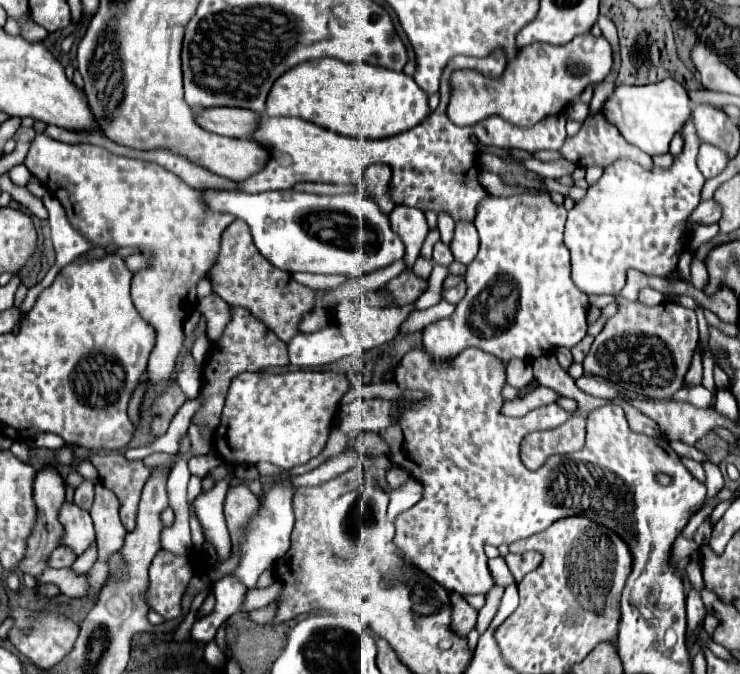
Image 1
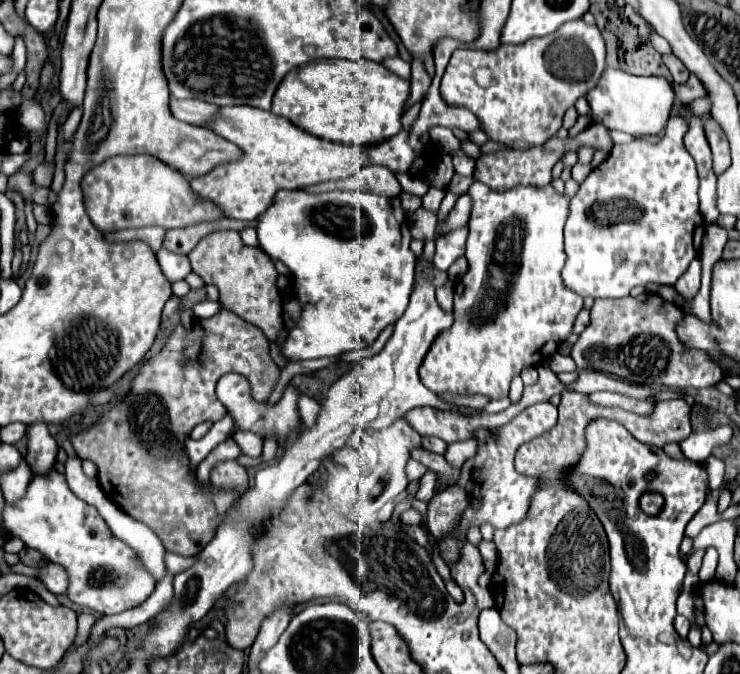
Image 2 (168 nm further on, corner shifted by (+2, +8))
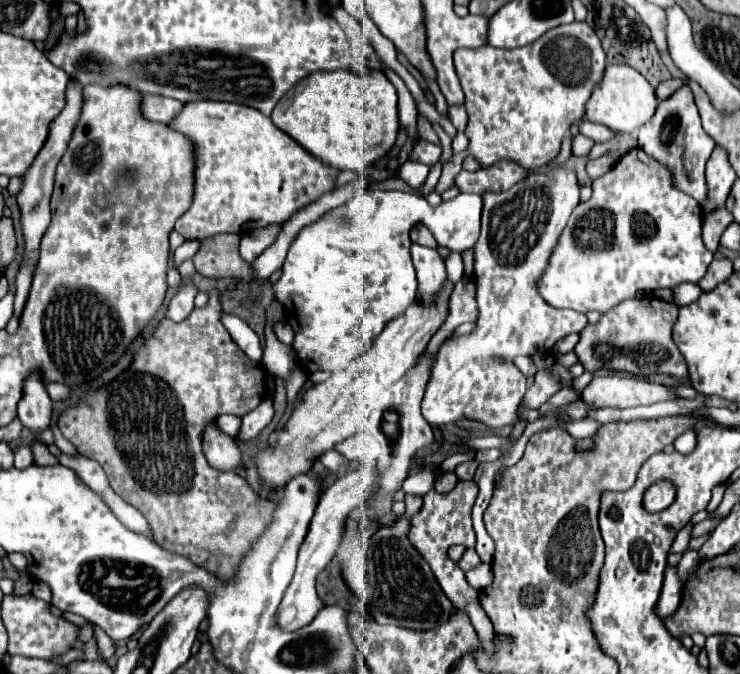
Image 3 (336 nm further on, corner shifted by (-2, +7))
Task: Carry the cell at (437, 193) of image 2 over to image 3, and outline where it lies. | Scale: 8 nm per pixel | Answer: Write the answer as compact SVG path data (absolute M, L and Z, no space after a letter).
M577 20L545 32L539 40L523 48L497 50L493 46L481 46L473 50L469 48L455 50L455 68L465 92L465 108L469 114L469 122L465 128L469 146L461 154L451 156L449 162L443 164L443 174L439 178L437 192L441 194L447 188L451 188L453 178L459 174L463 160L469 156L475 158L481 164L481 168L489 168L503 158L527 170L551 164L561 150L561 140L565 137L574 138L569 126L583 118L585 104L593 88L603 78L605 66L607 62L605 62L605 52L601 48L601 40L587 22L577 22Z

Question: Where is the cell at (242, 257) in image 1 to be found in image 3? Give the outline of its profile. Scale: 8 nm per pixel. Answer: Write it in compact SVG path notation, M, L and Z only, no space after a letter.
M223 234L203 240L201 250L193 258L197 272L211 278L235 276L241 282L251 280L251 266L239 256L239 236Z

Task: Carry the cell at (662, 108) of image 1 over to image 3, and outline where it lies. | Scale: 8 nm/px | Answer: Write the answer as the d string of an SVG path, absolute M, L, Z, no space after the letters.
M609 64L603 72L601 82L593 88L593 94L587 102L587 110L585 110L585 118L597 124L603 124L611 130L621 130L621 132L633 132L637 128L641 128L641 124L645 124L647 120L651 120L651 116L655 114L657 108L657 100L655 100L655 88L651 84L647 84L647 80L633 68L625 66L625 64Z

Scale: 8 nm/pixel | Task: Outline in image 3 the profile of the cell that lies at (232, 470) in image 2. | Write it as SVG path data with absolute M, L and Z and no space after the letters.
M215 422L205 426L203 432L203 452L213 468L233 472L241 464L241 450L235 440L223 434Z

